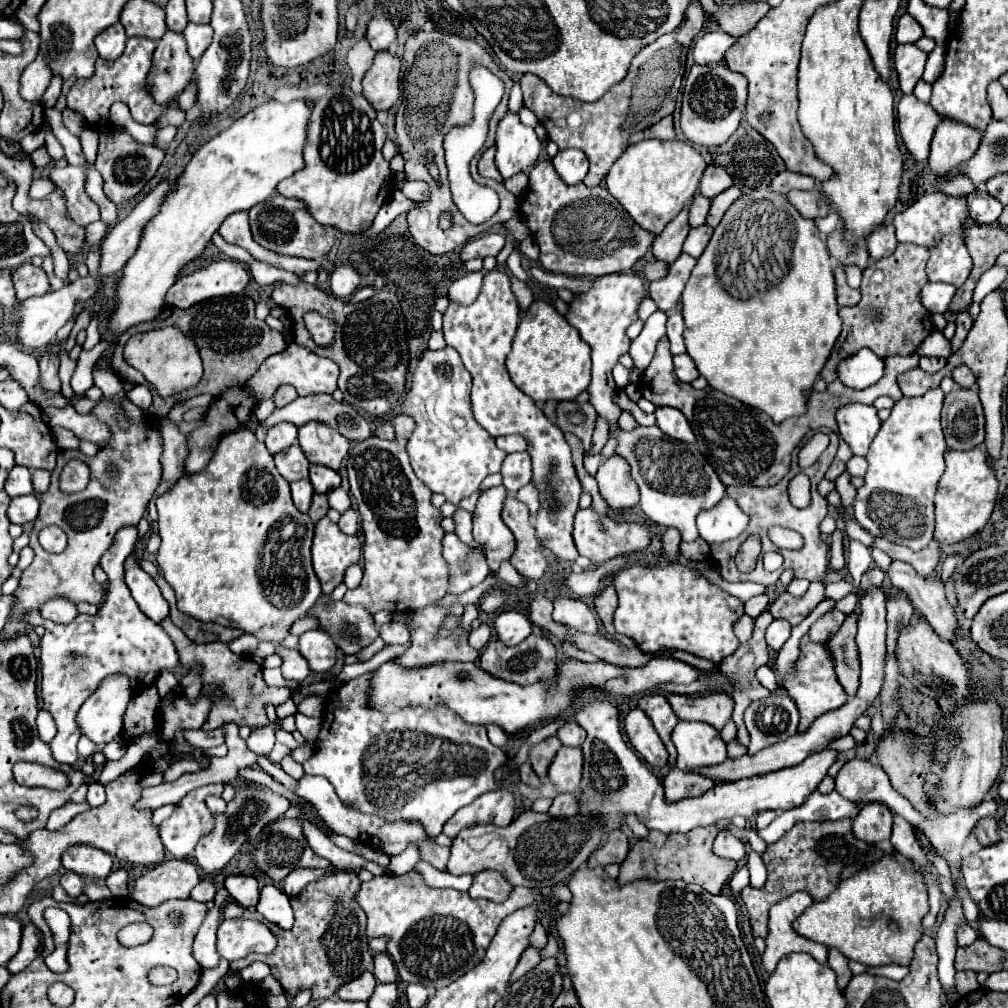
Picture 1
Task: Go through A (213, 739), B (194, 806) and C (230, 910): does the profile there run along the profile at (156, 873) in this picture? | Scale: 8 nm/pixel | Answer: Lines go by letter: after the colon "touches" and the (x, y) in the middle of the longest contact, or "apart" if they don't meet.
A: apart
B: touches (178, 858)
C: apart

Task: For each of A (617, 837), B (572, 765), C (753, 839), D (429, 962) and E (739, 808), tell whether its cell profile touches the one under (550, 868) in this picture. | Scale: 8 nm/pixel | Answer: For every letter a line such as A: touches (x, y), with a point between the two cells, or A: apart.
A: touches (595, 849)
B: apart
C: apart
D: touches (529, 887)
E: touches (595, 820)

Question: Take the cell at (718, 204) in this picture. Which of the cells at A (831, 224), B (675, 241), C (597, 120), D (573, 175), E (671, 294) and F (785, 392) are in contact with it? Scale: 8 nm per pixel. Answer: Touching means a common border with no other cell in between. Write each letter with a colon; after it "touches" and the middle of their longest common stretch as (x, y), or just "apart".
A: apart
B: apart
C: apart
D: apart
E: apart
F: touches (724, 214)

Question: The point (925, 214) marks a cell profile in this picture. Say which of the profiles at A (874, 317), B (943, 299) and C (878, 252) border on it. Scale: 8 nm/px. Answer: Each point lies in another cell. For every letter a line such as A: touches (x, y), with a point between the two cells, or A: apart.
A: touches (927, 259)
B: touches (944, 281)
C: touches (895, 231)

